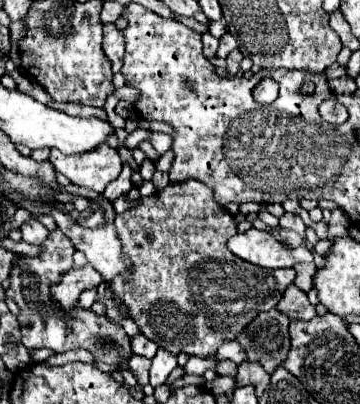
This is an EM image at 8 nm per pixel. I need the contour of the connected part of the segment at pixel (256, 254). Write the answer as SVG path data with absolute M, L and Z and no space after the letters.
M255 227L231 237L227 241L227 247L239 259L267 269L293 267L301 261L313 261L313 255L305 245L287 249L269 231L259 231Z

